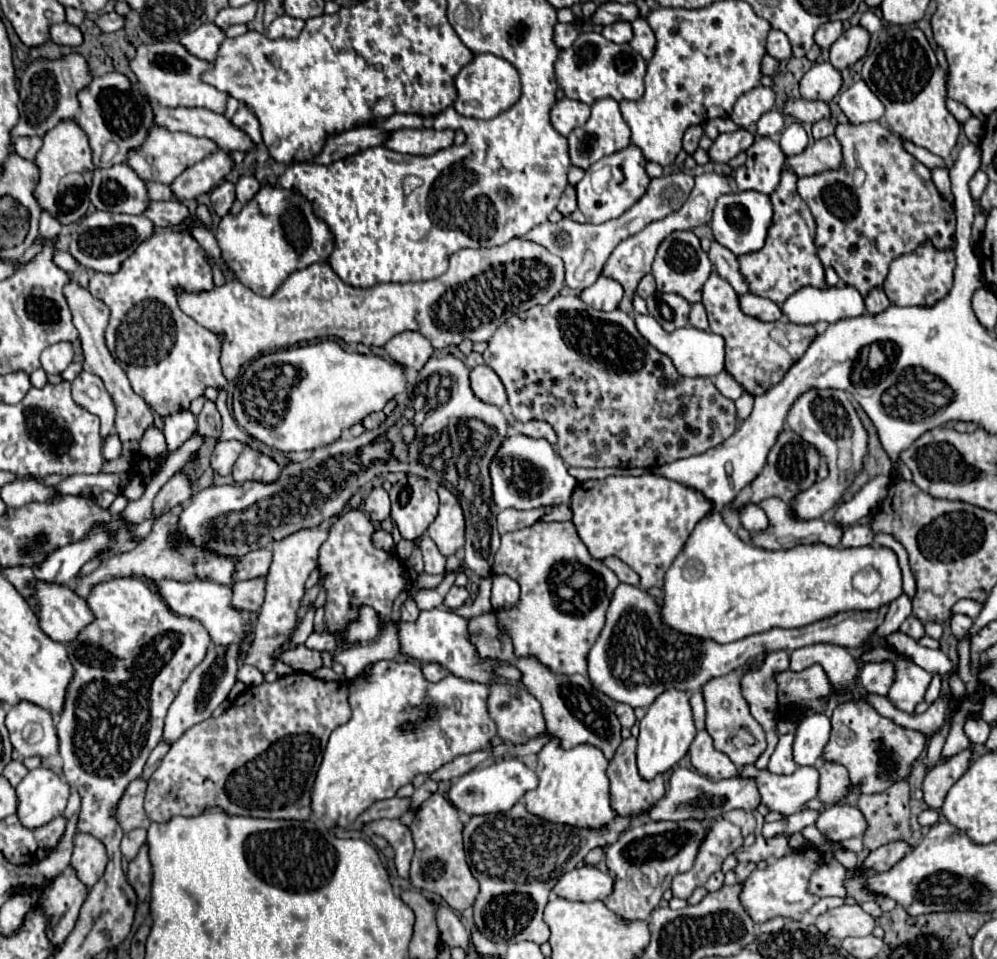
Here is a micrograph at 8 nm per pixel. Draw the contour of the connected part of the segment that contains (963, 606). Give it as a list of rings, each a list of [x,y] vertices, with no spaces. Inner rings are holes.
[[[959,600],[953,606],[953,614],[965,614],[969,618],[977,618],[979,612],[981,612],[981,604],[975,600]]]

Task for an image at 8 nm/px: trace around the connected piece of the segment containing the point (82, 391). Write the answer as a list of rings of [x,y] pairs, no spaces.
[[[83,370],[73,382],[73,400],[77,406],[95,414],[101,420],[101,438],[107,438],[115,430],[115,406],[111,394],[105,390],[101,378]]]

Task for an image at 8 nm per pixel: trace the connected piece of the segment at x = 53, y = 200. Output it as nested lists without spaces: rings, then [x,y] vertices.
[[[67,120],[61,122],[59,126],[55,126],[53,130],[49,130],[43,138],[43,146],[35,158],[35,164],[39,168],[39,182],[35,188],[35,198],[39,202],[39,206],[49,212],[53,218],[57,218],[63,226],[67,224],[75,224],[79,222],[87,210],[89,210],[89,194],[59,194],[59,182],[67,176],[67,174],[81,174],[85,180],[85,190],[89,188],[89,182],[93,178],[91,172],[91,148],[87,142],[85,132],[79,128],[77,122]]]

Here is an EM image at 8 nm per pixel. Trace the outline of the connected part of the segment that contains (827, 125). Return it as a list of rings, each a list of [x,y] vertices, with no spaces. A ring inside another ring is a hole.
[[[823,118],[823,120],[819,120],[819,122],[813,124],[813,138],[815,140],[827,138],[827,136],[833,134],[833,130],[835,130],[835,124],[829,118]]]

